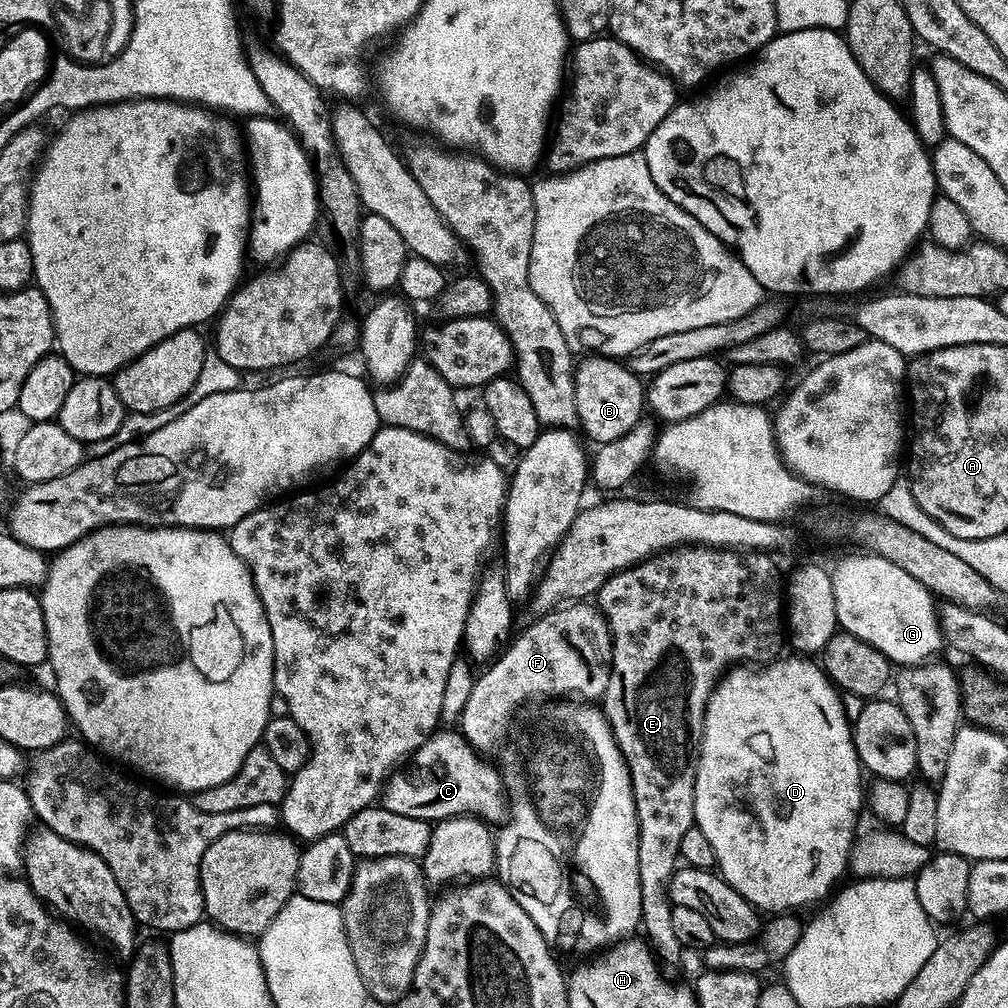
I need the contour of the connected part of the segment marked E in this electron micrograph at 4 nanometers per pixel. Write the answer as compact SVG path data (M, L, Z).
M681 546L675 550L661 552L635 564L632 568L623 568L606 581L594 600L608 623L612 635L612 673L608 679L608 688L602 697L602 711L608 720L610 730L616 739L622 758L628 763L628 773L632 779L632 792L636 796L636 817L640 827L638 838L638 882L642 890L642 914L640 928L653 953L661 965L676 964L682 955L682 949L674 931L672 899L668 897L668 883L676 873L680 860L682 837L686 830L694 827L694 782L696 781L696 760L700 756L700 743L704 733L704 715L708 710L708 699L715 691L722 677L733 666L767 666L781 655L786 648L786 584L780 580L780 568L773 557L766 552L741 552L726 548L701 548L699 546Z

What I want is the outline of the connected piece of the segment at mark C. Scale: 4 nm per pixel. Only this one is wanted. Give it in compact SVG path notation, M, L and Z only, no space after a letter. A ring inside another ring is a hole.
M437 730L428 737L427 742L413 752L391 776L384 782L382 806L402 814L406 818L422 818L429 822L454 819L456 816L473 816L481 812L488 820L503 821L506 816L506 789L501 776L492 764L487 764L485 757L473 748L471 742L456 730Z

